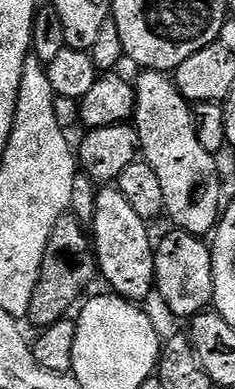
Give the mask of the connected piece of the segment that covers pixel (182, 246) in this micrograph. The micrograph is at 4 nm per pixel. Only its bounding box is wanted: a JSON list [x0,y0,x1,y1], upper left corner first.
[155,228,213,320]

